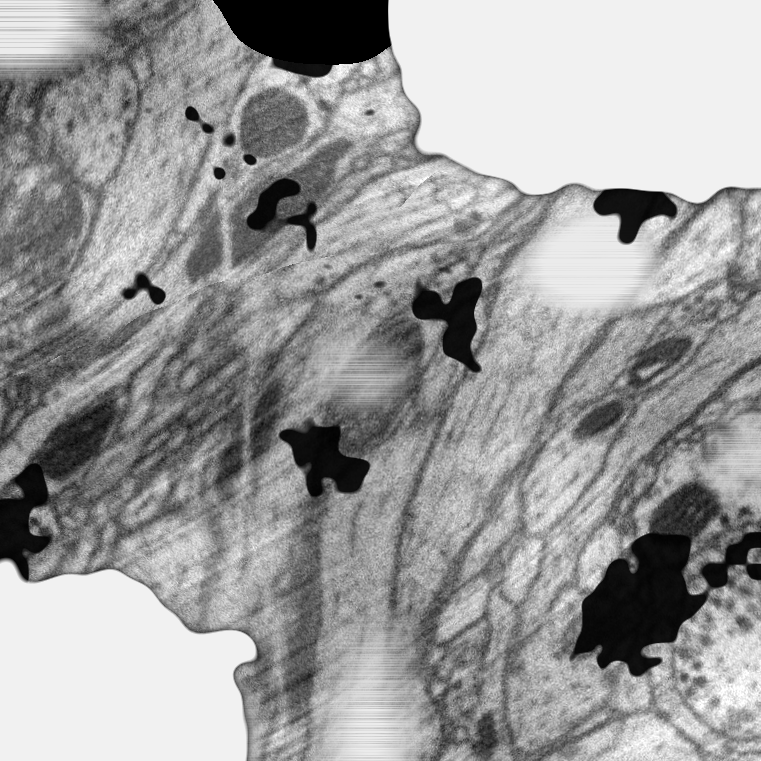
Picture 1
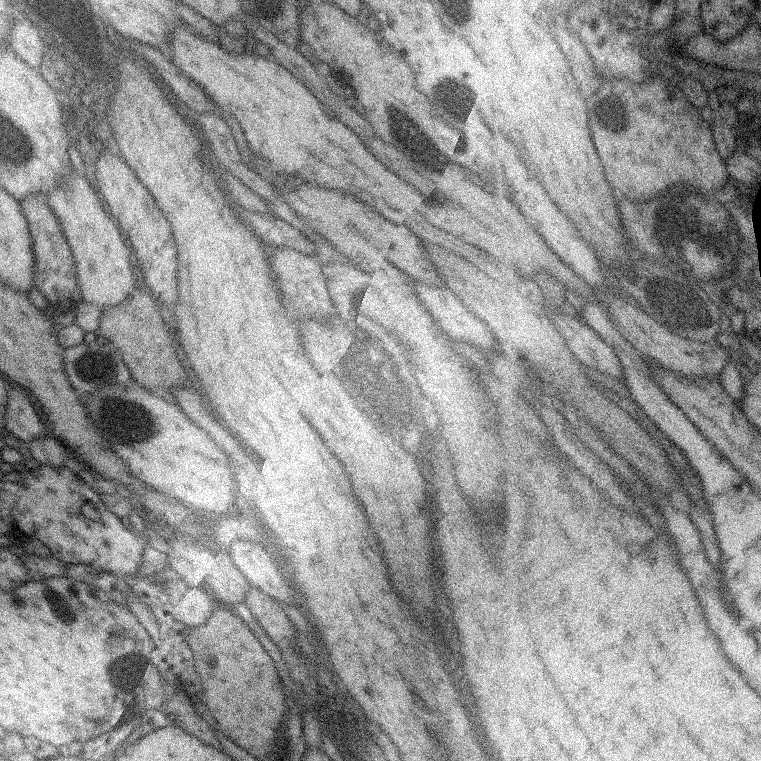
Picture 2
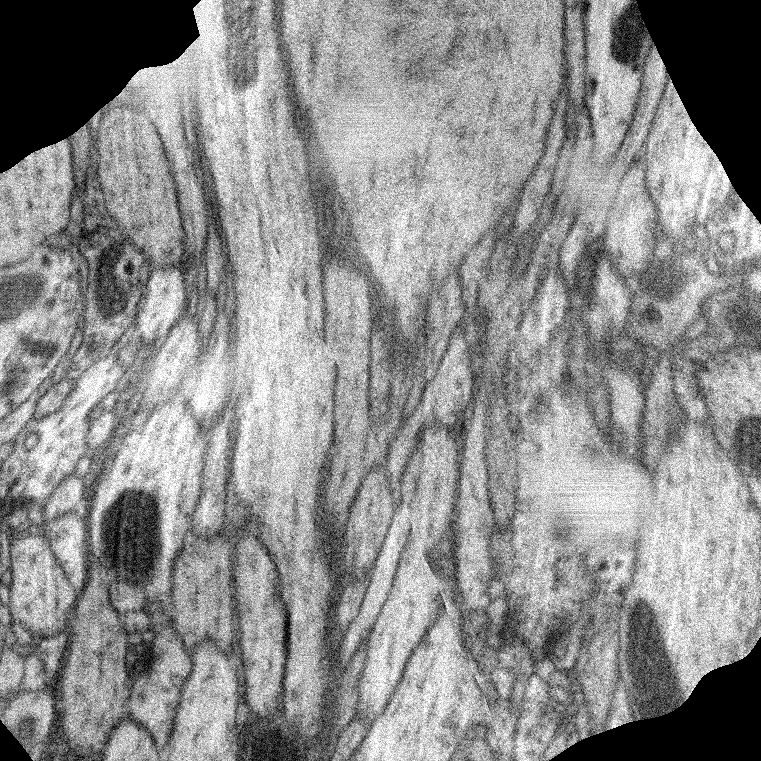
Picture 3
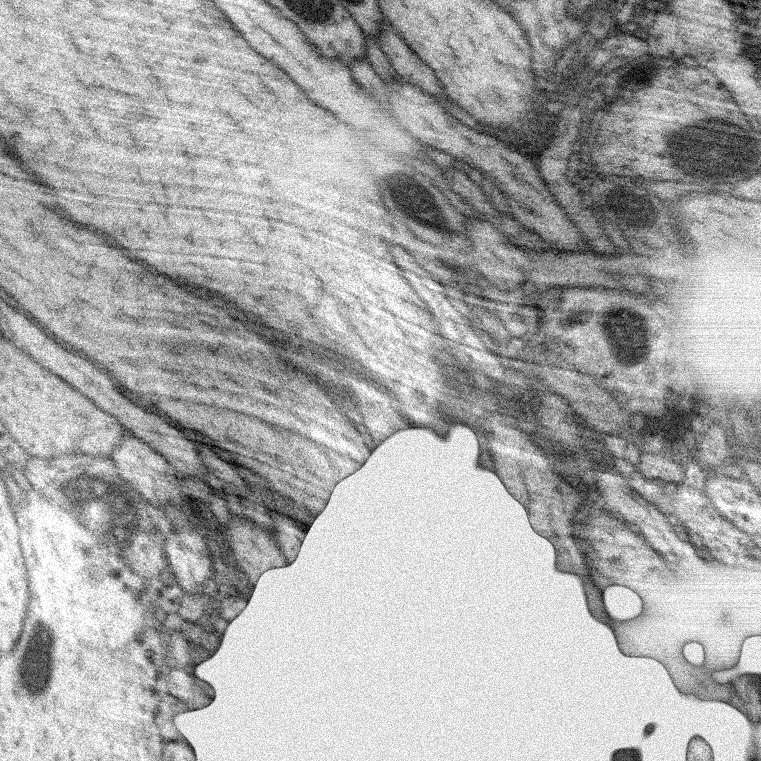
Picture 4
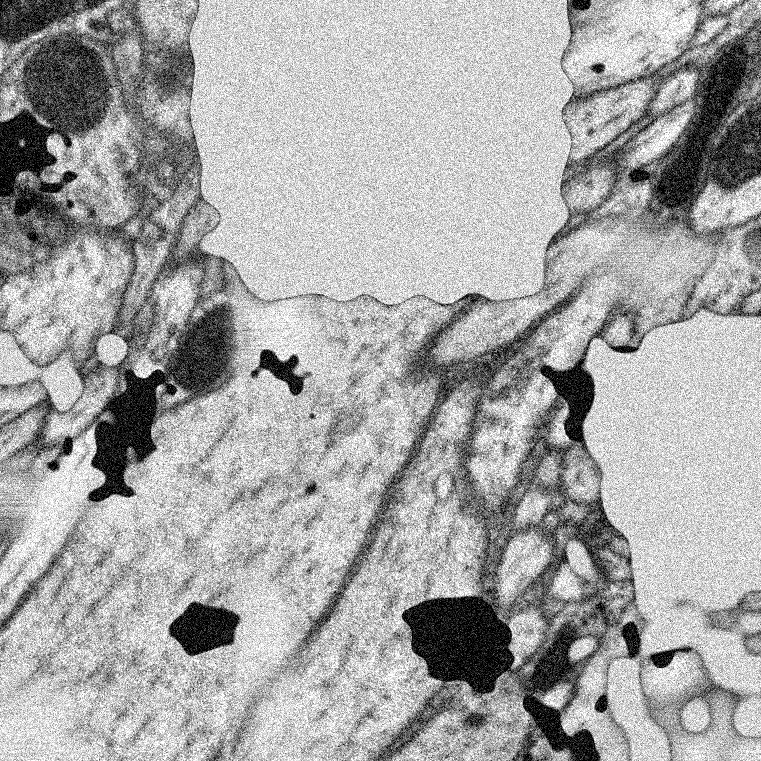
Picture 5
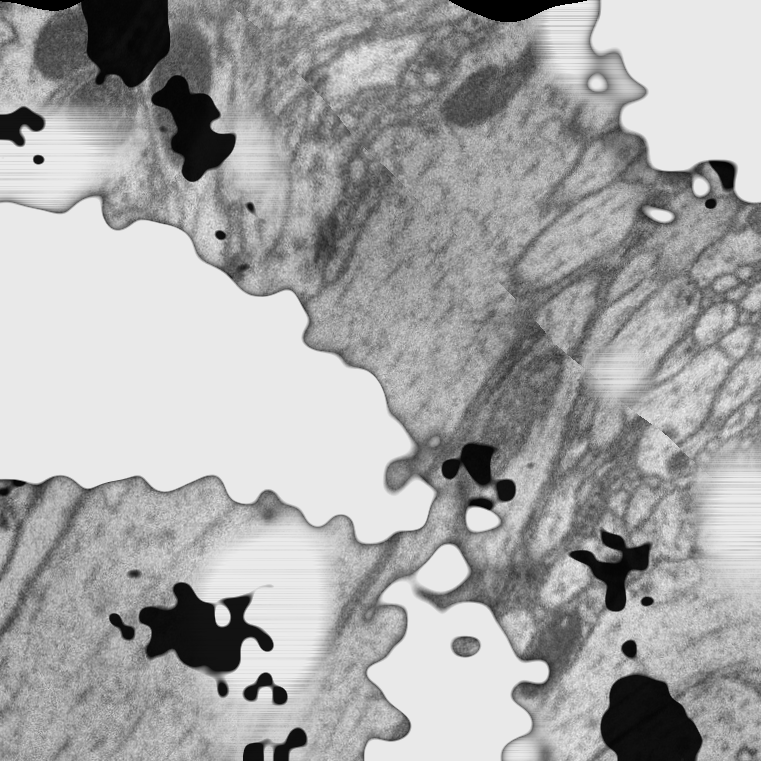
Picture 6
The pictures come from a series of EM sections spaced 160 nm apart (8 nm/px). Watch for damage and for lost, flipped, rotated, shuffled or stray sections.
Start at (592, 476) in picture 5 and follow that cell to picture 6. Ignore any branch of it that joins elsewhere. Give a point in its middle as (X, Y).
(608, 423)

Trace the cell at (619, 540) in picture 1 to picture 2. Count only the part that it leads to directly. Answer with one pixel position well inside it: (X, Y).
(193, 564)

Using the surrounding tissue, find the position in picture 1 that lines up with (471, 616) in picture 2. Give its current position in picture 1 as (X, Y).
(305, 597)

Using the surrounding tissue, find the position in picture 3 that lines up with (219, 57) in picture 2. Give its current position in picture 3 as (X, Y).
(410, 751)

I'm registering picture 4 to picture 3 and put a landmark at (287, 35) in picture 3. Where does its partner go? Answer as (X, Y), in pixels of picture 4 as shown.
(104, 230)

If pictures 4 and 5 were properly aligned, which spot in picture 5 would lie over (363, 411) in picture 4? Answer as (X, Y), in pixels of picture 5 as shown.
(411, 395)

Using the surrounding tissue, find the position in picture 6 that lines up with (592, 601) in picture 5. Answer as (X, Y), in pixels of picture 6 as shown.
(589, 591)

